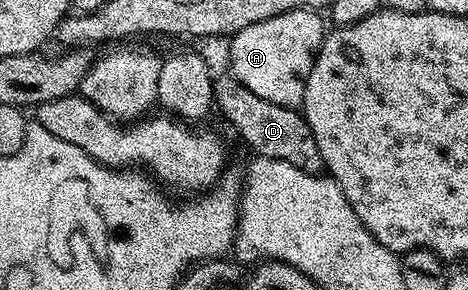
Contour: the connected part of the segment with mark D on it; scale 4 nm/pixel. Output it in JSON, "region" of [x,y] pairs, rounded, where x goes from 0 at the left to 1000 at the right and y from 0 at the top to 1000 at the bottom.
{"region":[[[494,255],[464,259],[453,293],[453,341],[459,369],[470,372],[487,428],[532,497],[549,538],[594,545],[603,559],[620,559],[620,572],[637,572],[656,593],[682,597],[688,569],[679,490],[671,490],[671,462],[635,376],[594,366],[585,352],[568,352],[551,338],[551,324],[526,310],[517,283],[509,283]]]}

